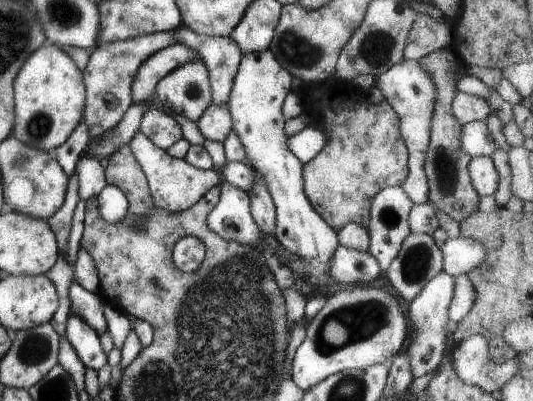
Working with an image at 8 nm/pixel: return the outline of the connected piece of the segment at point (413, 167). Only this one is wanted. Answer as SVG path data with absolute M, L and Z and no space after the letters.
M403 58L385 73L375 78L375 85L381 89L385 101L399 115L401 137L408 149L408 175L403 182L403 189L414 204L429 202L429 184L425 175L425 155L430 142L430 129L437 101L437 87L419 65L418 60Z

